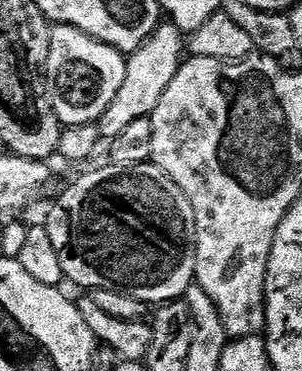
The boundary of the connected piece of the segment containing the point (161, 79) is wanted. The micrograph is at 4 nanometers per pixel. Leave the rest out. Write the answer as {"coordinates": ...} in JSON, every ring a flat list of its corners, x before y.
{"coordinates":[[161,23,142,47,138,47,127,58,126,79,122,79,122,87,118,90,118,95,110,107,99,119,100,136,105,142,111,143,130,127,130,123,138,123,138,119,143,117,151,118,154,107,158,107,158,99,166,92,166,87,170,87,170,79,178,75,182,64,180,52,186,49,186,41,177,25,171,23]]}

